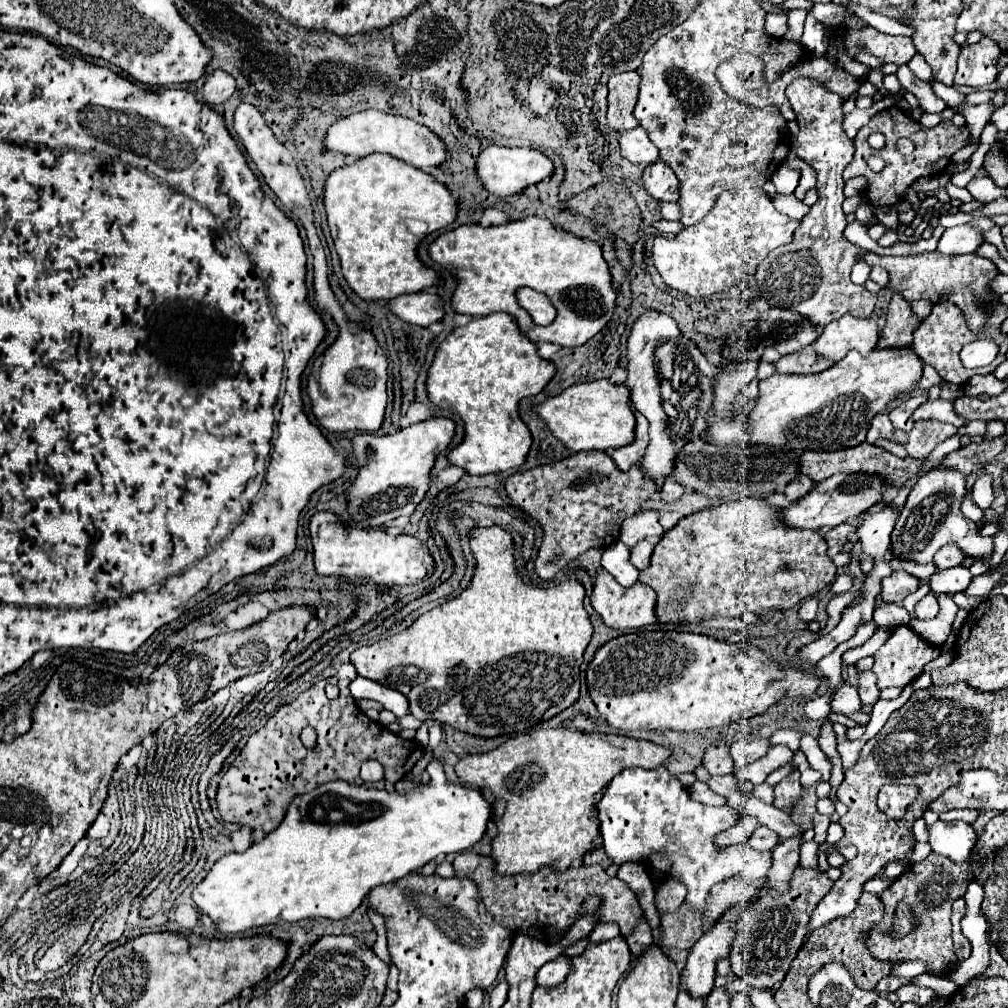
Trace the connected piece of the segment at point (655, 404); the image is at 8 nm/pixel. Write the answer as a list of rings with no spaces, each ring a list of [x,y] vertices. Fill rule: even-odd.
[[[644,310],[632,326],[626,342],[628,378],[624,386],[630,390],[630,400],[638,412],[650,422],[650,444],[646,448],[646,476],[656,480],[668,476],[674,466],[674,456],[682,444],[700,438],[706,428],[706,412],[714,402],[714,378],[724,370],[712,366],[694,342],[682,342],[678,322],[664,312]],[[666,384],[666,400],[662,386]]]

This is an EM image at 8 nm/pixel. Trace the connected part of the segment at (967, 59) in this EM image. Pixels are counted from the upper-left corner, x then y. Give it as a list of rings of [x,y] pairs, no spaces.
[[[982,36],[976,44],[964,44],[958,56],[958,72],[954,78],[954,84],[970,86],[970,88],[986,88],[990,86],[998,72],[996,72],[996,60],[1000,56],[998,44],[994,40]]]

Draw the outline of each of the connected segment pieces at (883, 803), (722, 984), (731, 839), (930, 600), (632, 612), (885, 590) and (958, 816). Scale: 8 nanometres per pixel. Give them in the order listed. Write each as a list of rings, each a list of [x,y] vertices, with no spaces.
[[[888,784],[884,788],[880,788],[878,794],[878,808],[892,820],[902,820],[906,808],[912,804],[912,800],[916,800],[918,796],[918,788],[914,786],[896,786],[896,784]]]
[[[716,975],[714,986],[716,988],[726,988],[730,994],[734,995],[734,992],[739,992],[739,982],[744,982],[744,980],[741,980],[738,977],[724,977]]]
[[[742,816],[732,828],[728,828],[726,832],[722,832],[722,836],[718,836],[718,844],[728,846],[728,844],[740,844],[740,842],[748,842],[754,828],[758,826],[756,822],[750,826],[750,816]]]
[[[926,594],[916,606],[914,606],[914,616],[920,620],[930,620],[938,614],[938,602],[934,594]]]
[[[604,568],[598,570],[596,578],[594,578],[594,590],[592,590],[592,606],[594,610],[602,616],[604,624],[610,628],[640,628],[646,624],[654,624],[656,616],[654,616],[654,590],[642,582],[636,582],[634,586],[622,586],[616,582],[616,578],[606,572]]]
[[[892,572],[892,576],[882,578],[882,600],[900,604],[906,594],[918,588],[918,580],[908,572]]]
[[[964,808],[964,810],[948,810],[941,813],[939,819],[944,822],[950,822],[951,820],[964,820],[968,824],[974,824],[976,818],[980,816],[978,810],[970,810],[970,808]]]

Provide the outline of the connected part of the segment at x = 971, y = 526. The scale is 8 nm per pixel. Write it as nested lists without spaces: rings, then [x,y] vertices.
[[[930,470],[924,474],[912,492],[904,508],[900,510],[896,528],[892,532],[892,556],[900,560],[912,560],[916,564],[930,564],[936,550],[946,544],[956,544],[966,556],[986,560],[994,552],[994,538],[982,536],[976,524],[960,512],[960,502],[966,494],[966,476],[954,470]]]

